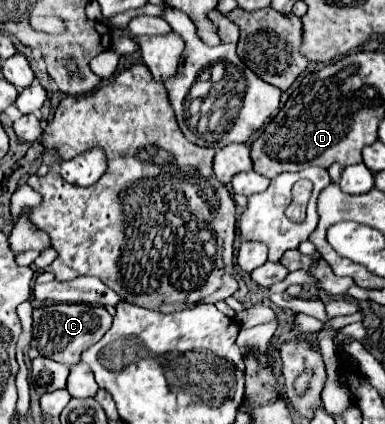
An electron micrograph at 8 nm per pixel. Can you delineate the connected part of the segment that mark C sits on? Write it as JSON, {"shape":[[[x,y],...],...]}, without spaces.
{"shape":[[[54,303],[54,305],[44,305],[34,309],[34,339],[32,347],[58,363],[64,363],[68,367],[76,365],[82,357],[82,351],[98,343],[102,335],[110,329],[112,325],[112,315],[104,307],[96,305],[84,305],[84,303]]]}

